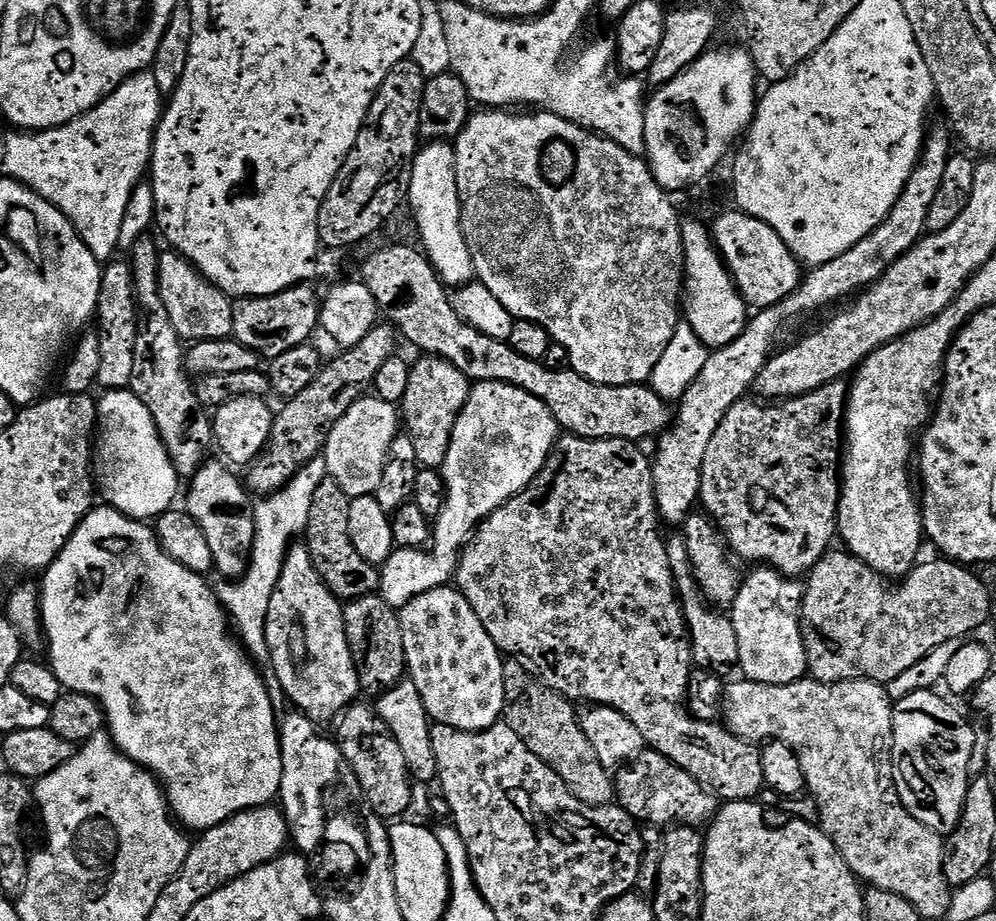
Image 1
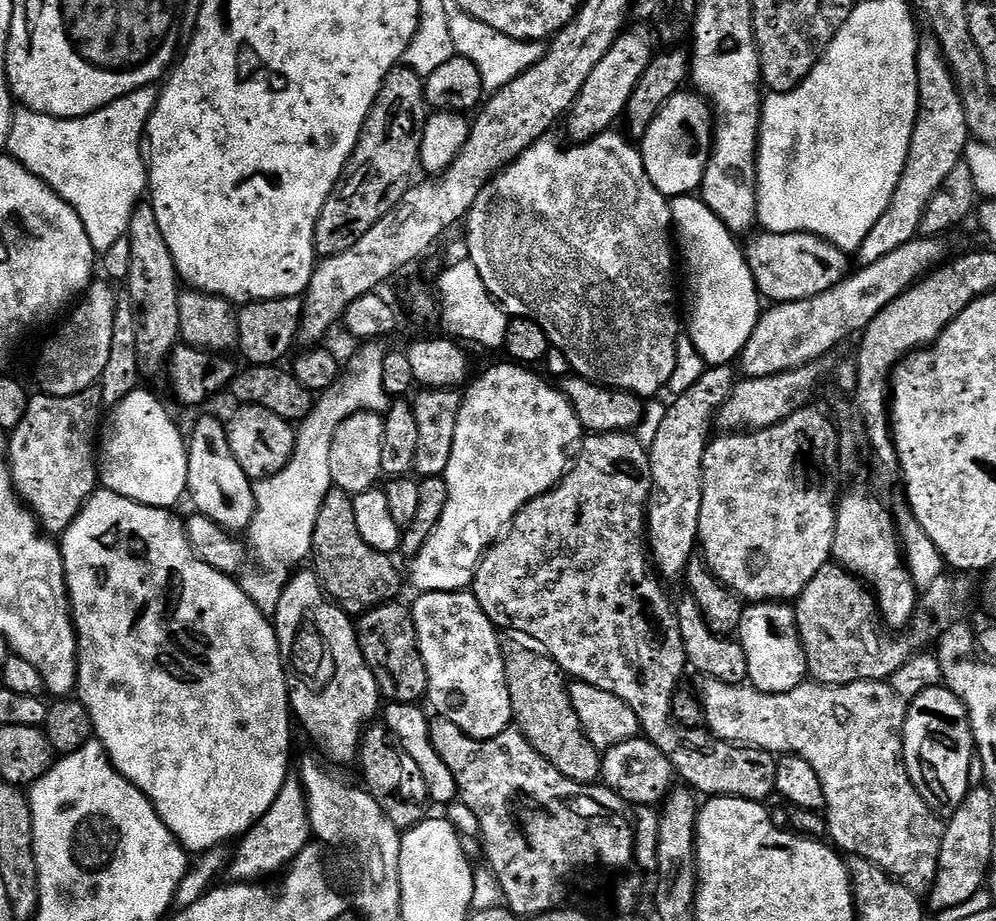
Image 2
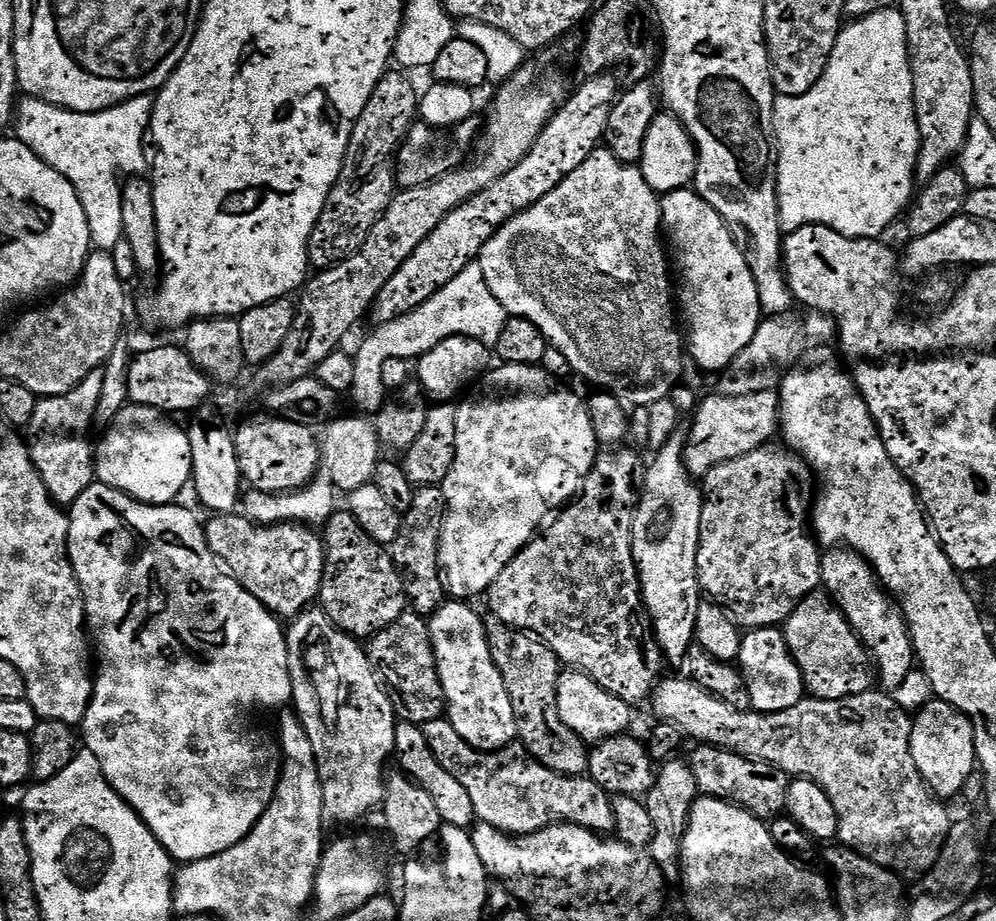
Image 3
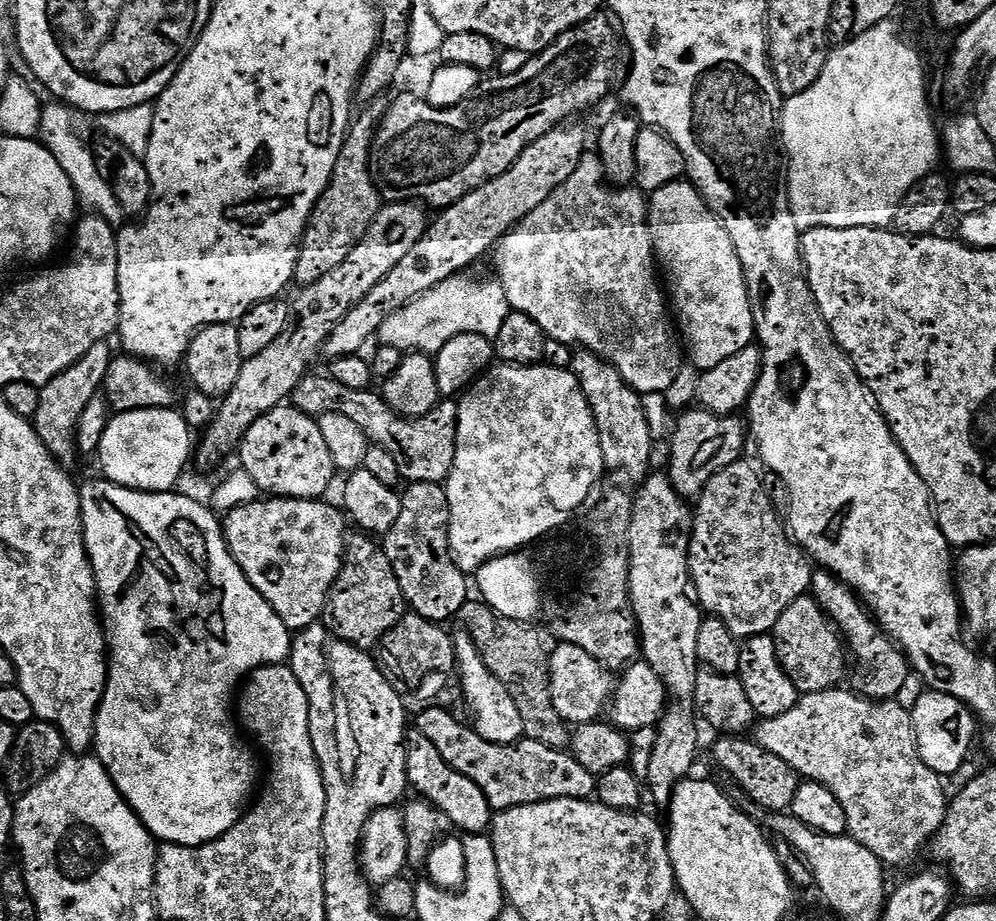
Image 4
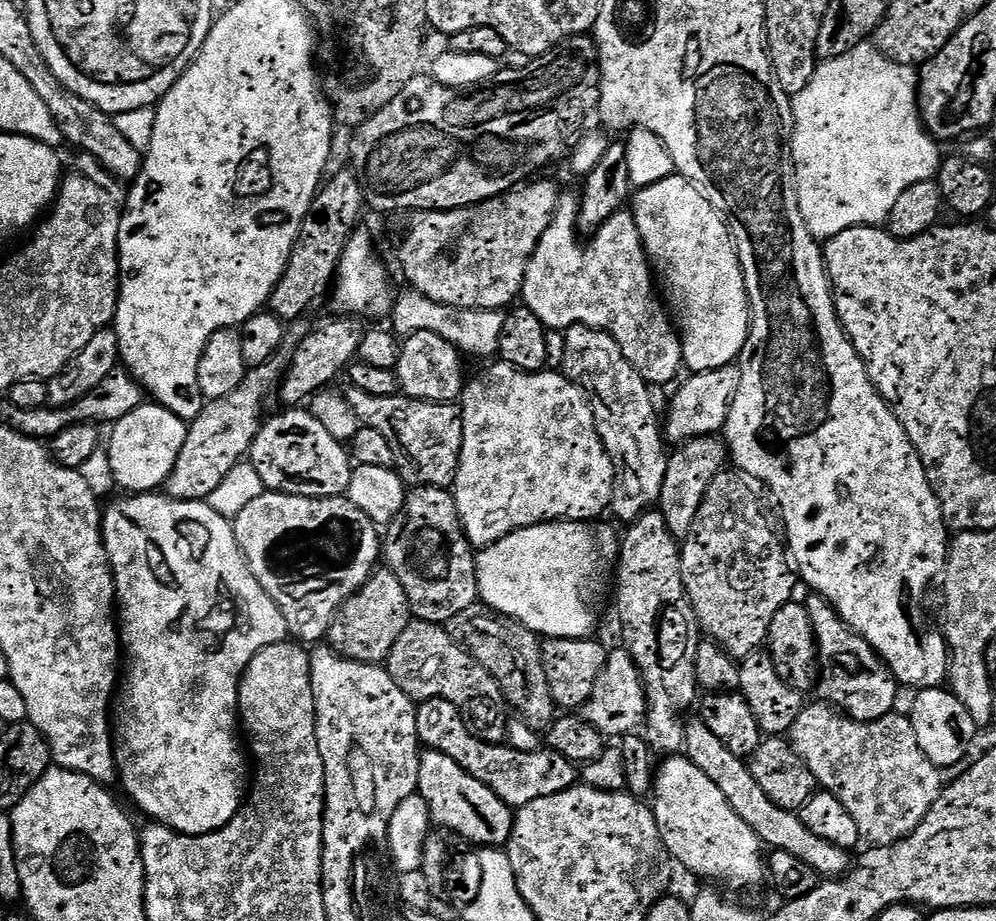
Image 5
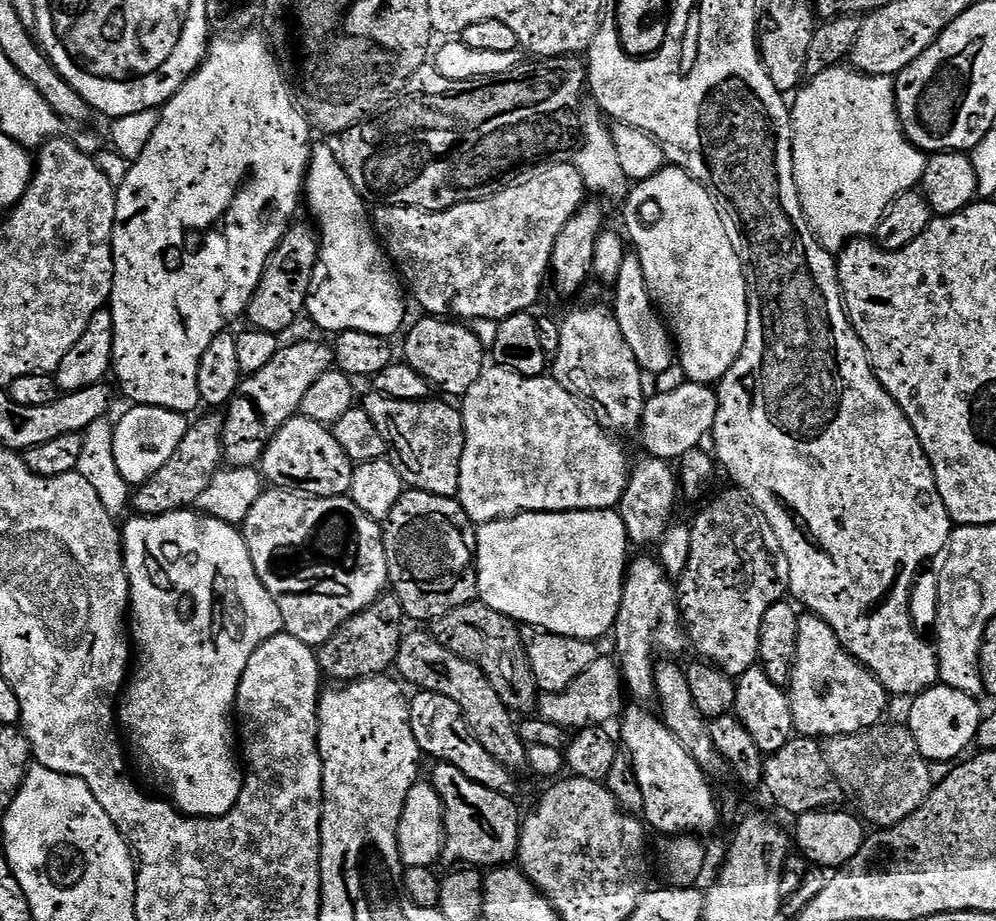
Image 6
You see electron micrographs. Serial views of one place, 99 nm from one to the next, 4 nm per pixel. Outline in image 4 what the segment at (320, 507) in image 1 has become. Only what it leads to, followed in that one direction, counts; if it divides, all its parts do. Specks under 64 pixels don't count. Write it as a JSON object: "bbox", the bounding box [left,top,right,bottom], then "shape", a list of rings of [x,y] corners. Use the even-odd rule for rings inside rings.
{"bbox":[322,534,406,650],"shape":[[[368,534],[351,537],[344,553],[342,570],[328,591],[322,617],[324,627],[339,640],[365,650],[375,649],[406,615],[402,586],[398,586],[394,566],[390,566],[390,558],[386,558],[383,547],[372,540],[375,539]]]}

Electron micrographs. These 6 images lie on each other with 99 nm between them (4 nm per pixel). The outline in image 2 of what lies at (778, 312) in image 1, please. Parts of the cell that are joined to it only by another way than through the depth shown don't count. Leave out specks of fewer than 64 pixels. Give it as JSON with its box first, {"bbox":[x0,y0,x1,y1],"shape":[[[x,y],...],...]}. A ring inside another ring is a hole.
{"bbox":[648,34,970,577],"shape":[[[928,34],[921,39],[920,53],[916,61],[918,62],[920,105],[916,115],[916,126],[912,135],[910,154],[902,172],[902,178],[894,190],[894,198],[890,198],[890,206],[886,206],[882,218],[878,218],[878,222],[874,222],[874,230],[870,230],[870,234],[866,234],[866,238],[858,250],[861,265],[878,262],[880,258],[886,258],[886,254],[894,254],[894,250],[898,250],[900,246],[906,246],[906,242],[915,240],[920,236],[922,218],[926,214],[930,202],[938,194],[942,182],[946,182],[946,178],[950,178],[950,170],[954,170],[962,163],[964,151],[970,139],[968,123],[966,122],[966,110],[962,106],[960,91],[956,88],[956,79],[952,76],[952,70],[944,57],[944,51],[940,49],[940,43],[934,35]],[[728,366],[705,367],[701,377],[685,393],[677,395],[664,412],[656,437],[650,443],[652,496],[648,500],[648,538],[650,556],[659,575],[683,577],[688,562],[697,551],[700,538],[700,511],[704,485],[704,452],[713,435],[720,408],[732,396],[733,369]]]}

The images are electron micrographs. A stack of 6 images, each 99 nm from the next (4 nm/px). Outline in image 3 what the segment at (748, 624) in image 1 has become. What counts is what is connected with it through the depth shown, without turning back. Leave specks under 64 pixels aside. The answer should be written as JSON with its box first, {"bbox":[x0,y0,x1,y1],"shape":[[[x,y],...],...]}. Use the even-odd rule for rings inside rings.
{"bbox":[738,627,806,712],"shape":[[[779,627],[747,629],[742,638],[738,667],[744,675],[747,699],[752,699],[751,707],[757,712],[777,712],[805,699],[806,689],[802,670],[792,657],[783,631]]]}

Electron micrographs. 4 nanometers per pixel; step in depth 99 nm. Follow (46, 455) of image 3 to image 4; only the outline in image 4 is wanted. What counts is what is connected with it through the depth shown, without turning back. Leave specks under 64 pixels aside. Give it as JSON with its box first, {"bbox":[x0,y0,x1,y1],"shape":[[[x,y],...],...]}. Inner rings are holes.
{"bbox":[34,343,114,466],"shape":[[[111,343],[95,344],[74,362],[58,378],[46,382],[40,388],[40,397],[38,398],[38,414],[34,418],[34,427],[36,432],[42,438],[42,442],[50,450],[50,454],[59,460],[61,465],[69,466],[75,460],[78,460],[76,450],[76,427],[78,418],[86,406],[90,406],[93,398],[101,395],[104,387],[104,379],[110,370],[110,362],[114,355],[114,349]]]}

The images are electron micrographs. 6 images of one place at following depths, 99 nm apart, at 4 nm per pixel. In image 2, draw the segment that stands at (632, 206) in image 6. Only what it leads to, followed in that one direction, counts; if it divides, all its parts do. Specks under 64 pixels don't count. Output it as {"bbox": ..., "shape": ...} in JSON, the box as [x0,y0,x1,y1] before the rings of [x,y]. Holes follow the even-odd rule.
{"bbox":[671,195,762,365],"shape":[[[699,195],[677,196],[671,206],[682,257],[682,288],[688,291],[686,335],[705,365],[731,365],[750,342],[762,311],[762,297],[756,290],[745,249],[736,245],[737,237]]]}

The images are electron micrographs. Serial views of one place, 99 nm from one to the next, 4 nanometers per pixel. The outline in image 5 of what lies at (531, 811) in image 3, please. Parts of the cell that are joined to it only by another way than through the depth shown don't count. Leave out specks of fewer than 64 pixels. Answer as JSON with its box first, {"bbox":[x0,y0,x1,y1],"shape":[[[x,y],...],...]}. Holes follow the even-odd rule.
{"bbox":[416,700,578,810],"shape":[[[421,700],[416,704],[416,725],[418,738],[425,749],[446,754],[446,758],[454,758],[466,774],[478,778],[494,794],[506,802],[508,807],[517,810],[547,795],[558,794],[575,785],[578,780],[577,765],[571,764],[562,754],[552,752],[547,746],[539,752],[523,752],[507,746],[493,747],[482,742],[466,730],[460,712],[445,700]]]}

